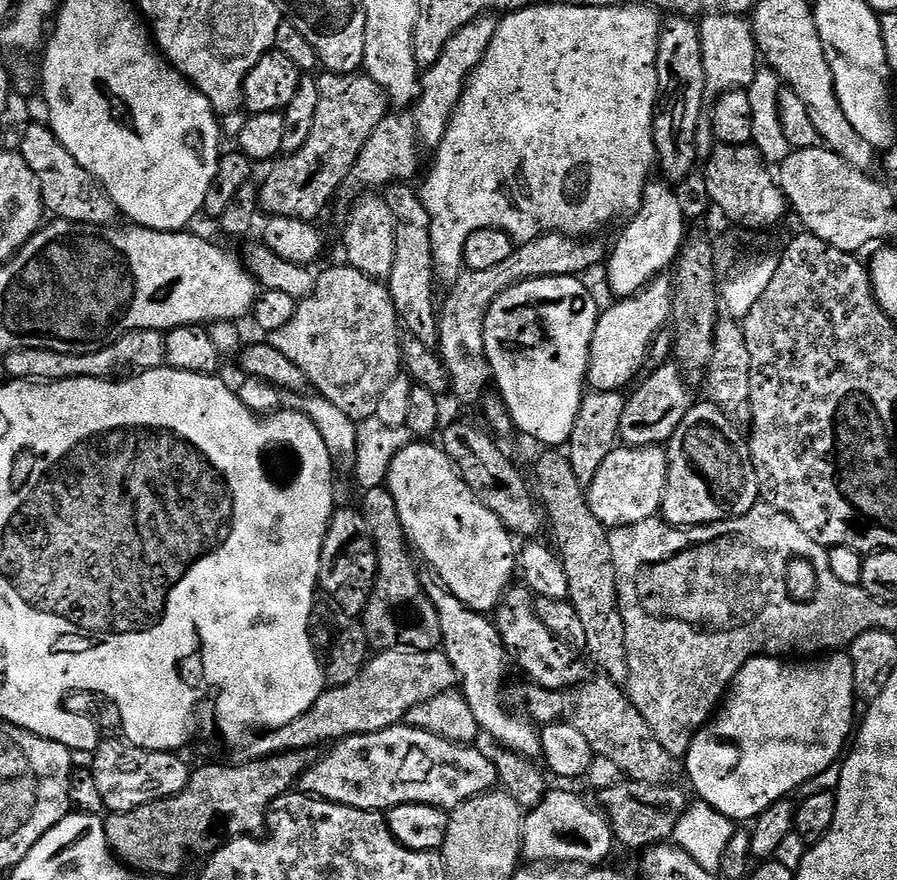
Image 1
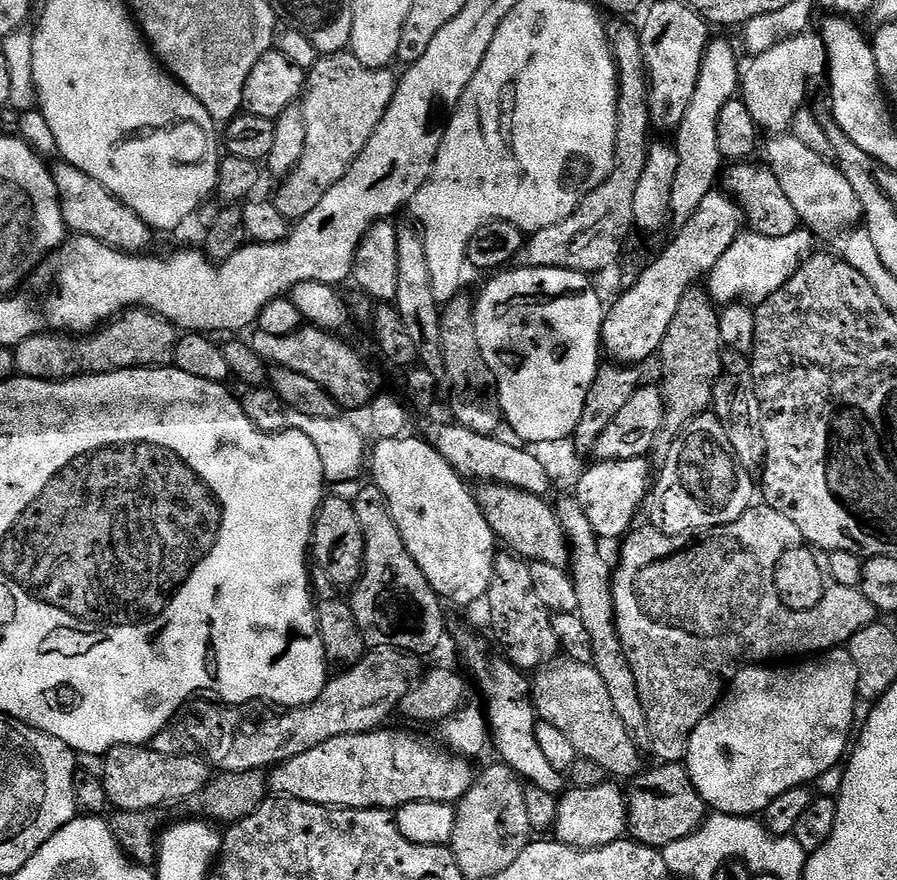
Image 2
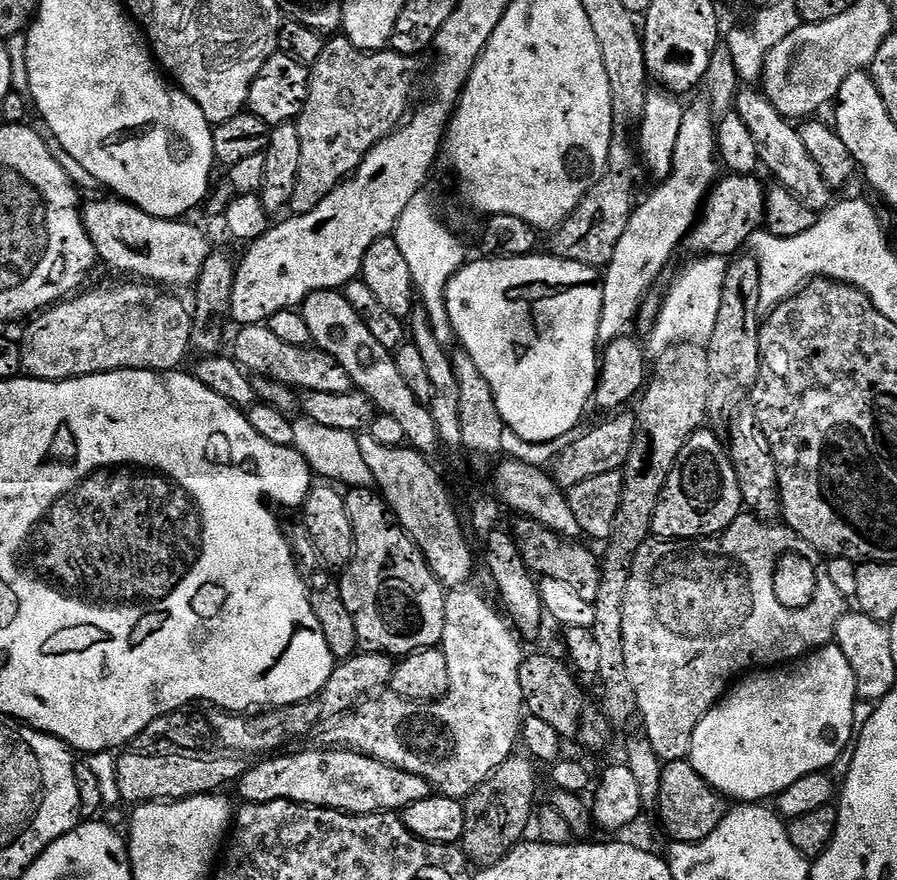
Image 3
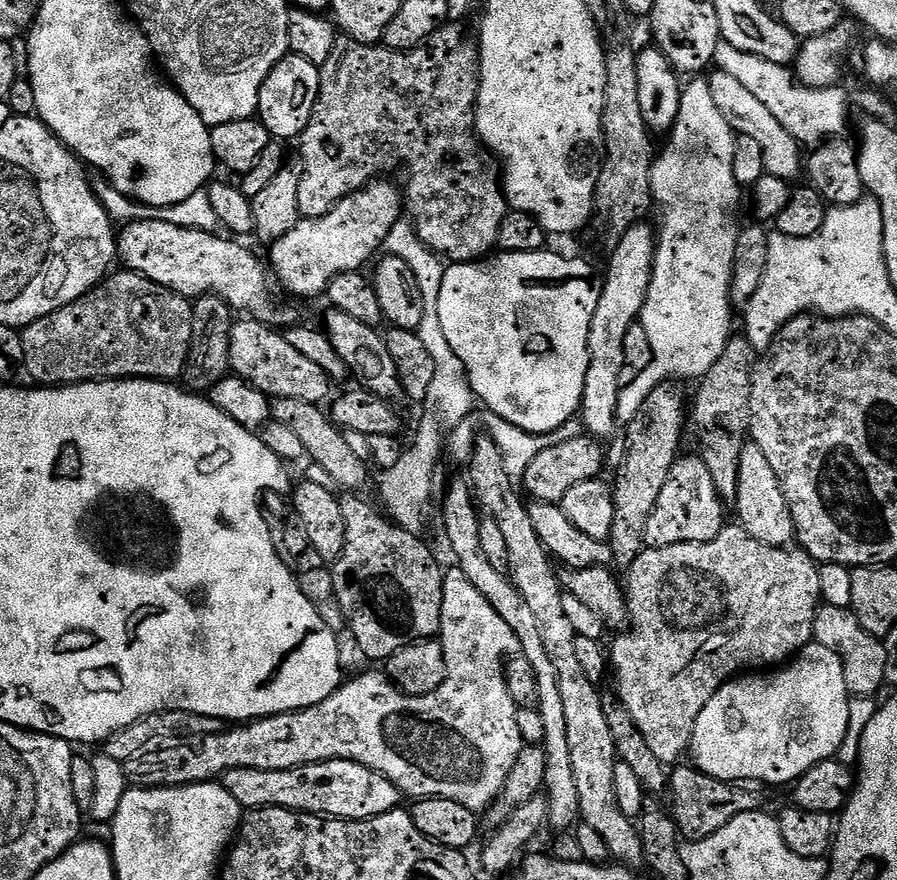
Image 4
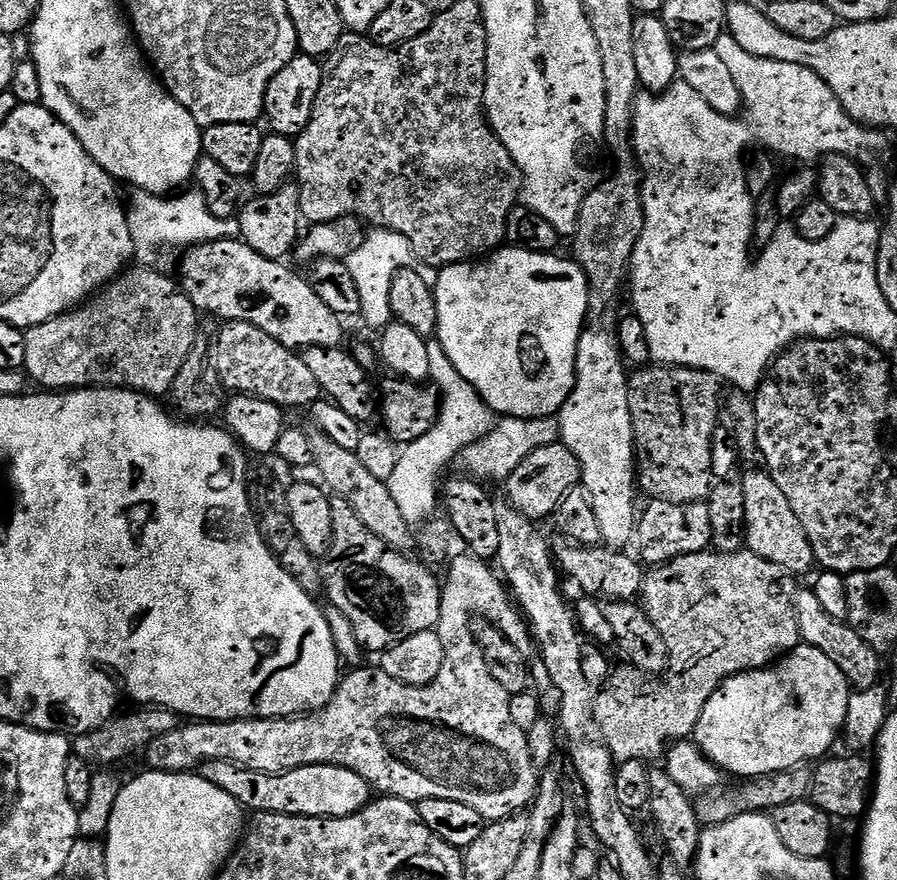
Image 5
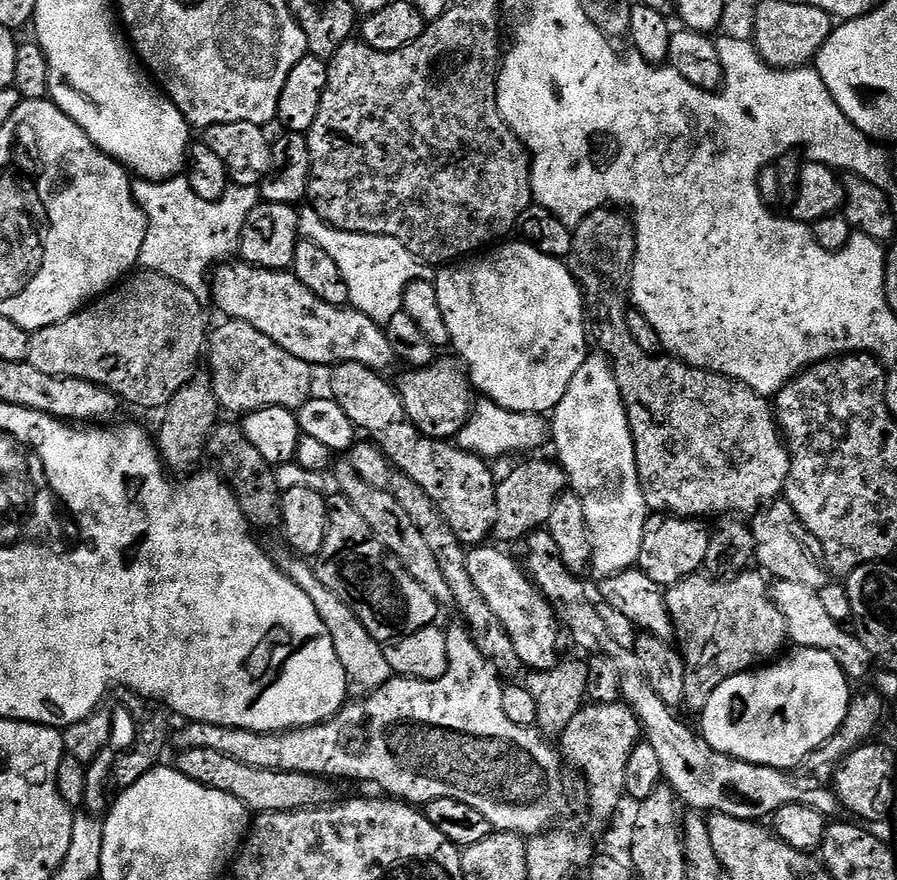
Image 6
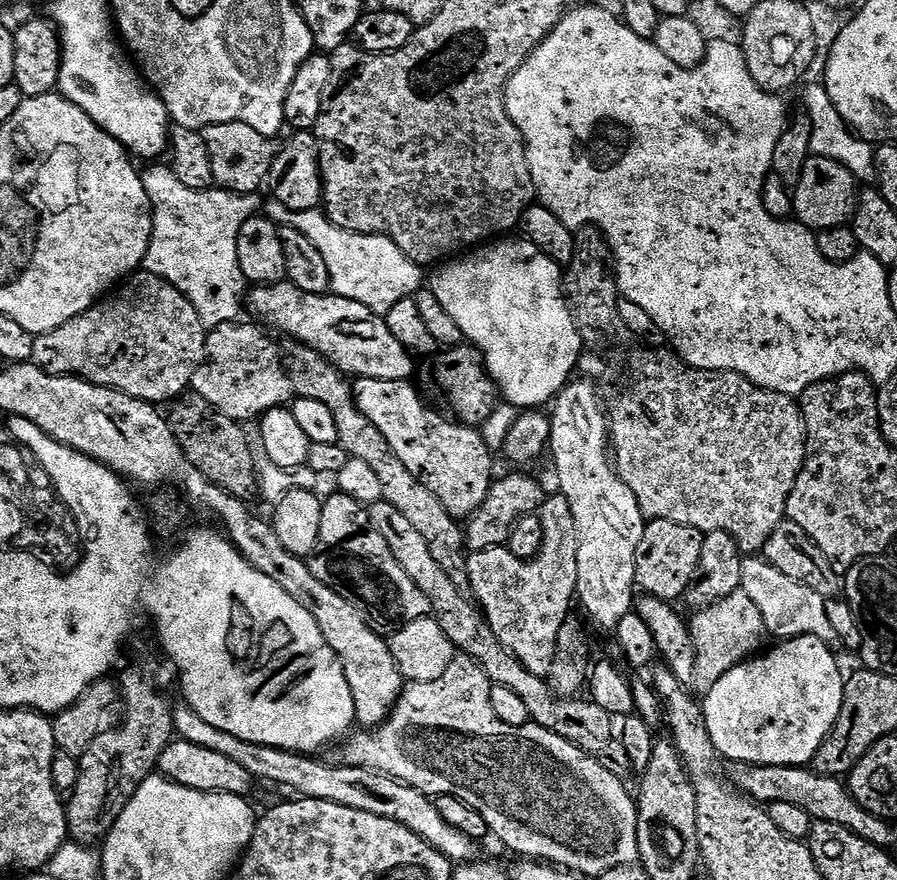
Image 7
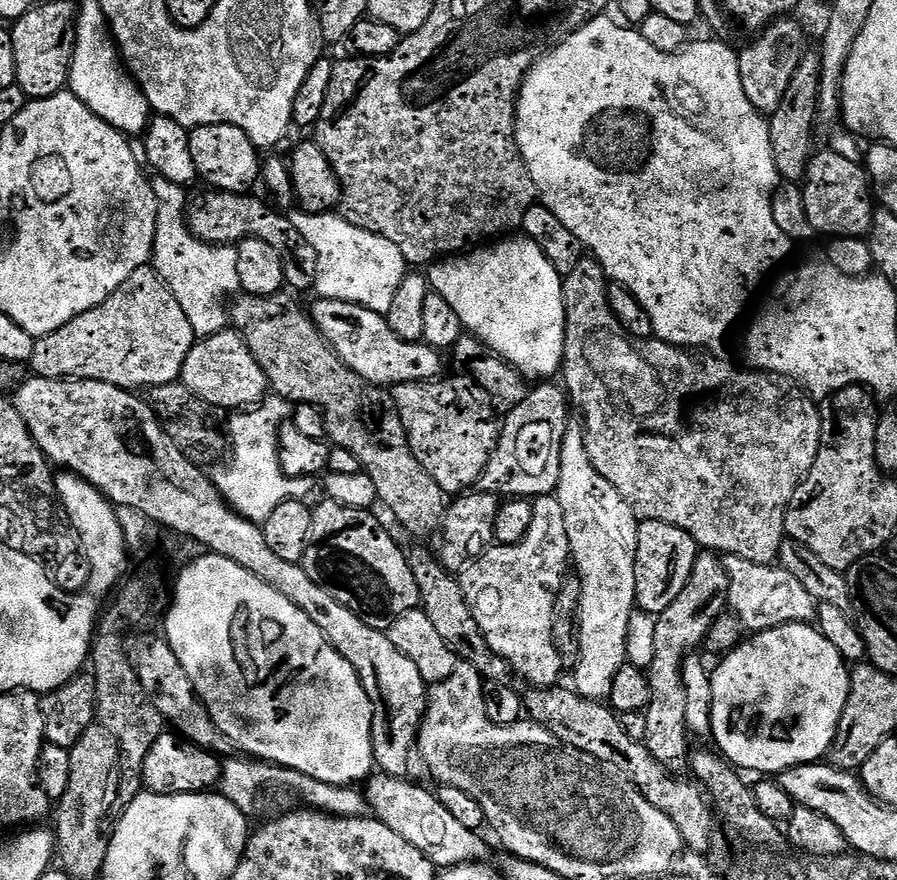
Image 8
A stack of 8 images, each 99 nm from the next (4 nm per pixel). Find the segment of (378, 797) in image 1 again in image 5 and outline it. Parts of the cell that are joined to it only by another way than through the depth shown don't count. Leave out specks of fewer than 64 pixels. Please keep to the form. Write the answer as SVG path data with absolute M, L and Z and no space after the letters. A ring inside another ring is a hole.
M211 760L201 764L198 775L206 782L226 790L230 798L240 803L249 813L273 812L287 816L324 816L342 818L361 812L373 799L374 789L354 770L346 770L333 764L315 764L302 766L289 772L266 774L249 768L238 768L225 760Z

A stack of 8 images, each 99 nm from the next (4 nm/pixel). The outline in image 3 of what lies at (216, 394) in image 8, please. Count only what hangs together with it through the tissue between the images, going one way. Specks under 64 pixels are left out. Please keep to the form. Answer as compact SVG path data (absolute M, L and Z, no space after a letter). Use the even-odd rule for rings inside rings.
M267 323L246 324L239 331L240 333L236 336L234 359L245 372L277 380L304 392L342 394L353 391L350 374L346 374L346 370L336 363L333 356L320 351L319 348L290 346L290 342L282 342L282 338L274 335Z

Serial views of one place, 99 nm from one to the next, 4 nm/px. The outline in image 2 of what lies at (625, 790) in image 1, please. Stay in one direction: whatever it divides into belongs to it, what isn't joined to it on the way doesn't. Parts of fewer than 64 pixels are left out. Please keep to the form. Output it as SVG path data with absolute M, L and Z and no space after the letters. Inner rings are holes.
M664 762L660 768L641 771L627 781L627 835L638 844L663 849L678 838L694 834L706 819L706 805L690 778L687 767L680 762Z

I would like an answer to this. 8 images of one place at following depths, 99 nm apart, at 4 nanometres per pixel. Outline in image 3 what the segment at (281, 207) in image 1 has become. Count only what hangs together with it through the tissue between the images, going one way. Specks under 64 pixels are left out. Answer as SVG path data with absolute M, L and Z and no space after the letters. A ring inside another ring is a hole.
M336 34L325 43L322 58L311 65L312 85L306 98L306 106L298 118L296 129L302 142L302 162L298 170L298 186L294 186L292 203L293 213L309 212L329 196L343 180L355 172L364 161L366 154L375 144L381 144L392 135L409 115L408 103L416 92L416 83L420 80L420 64L412 56L403 56L400 52L363 52L349 42L348 37Z

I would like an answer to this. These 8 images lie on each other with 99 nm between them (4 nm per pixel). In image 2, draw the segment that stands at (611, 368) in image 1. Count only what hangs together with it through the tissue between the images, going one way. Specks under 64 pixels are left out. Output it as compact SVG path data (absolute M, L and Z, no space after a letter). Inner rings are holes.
M713 190L702 198L698 210L694 210L691 218L683 221L679 228L680 233L641 270L640 277L607 309L600 338L609 361L621 366L640 366L643 360L651 356L653 359L659 353L666 330L670 330L670 322L674 322L678 306L682 306L682 298L714 270L722 254L745 231L746 221L743 210L727 192Z

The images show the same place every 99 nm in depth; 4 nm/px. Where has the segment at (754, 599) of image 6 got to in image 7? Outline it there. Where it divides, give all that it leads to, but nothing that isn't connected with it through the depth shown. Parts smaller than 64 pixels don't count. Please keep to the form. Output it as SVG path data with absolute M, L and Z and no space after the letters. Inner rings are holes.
M743 590L722 598L714 606L705 608L702 612L695 613L691 617L690 627L696 655L694 688L700 694L707 694L716 685L718 678L734 670L734 666L753 659L765 647L764 636L769 635L766 622L762 622L762 614L759 613L758 606L750 602L750 598Z

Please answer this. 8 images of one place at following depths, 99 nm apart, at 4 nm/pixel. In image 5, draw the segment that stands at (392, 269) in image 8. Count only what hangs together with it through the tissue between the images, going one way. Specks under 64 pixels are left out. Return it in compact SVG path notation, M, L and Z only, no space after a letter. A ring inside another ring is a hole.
M372 230L369 233L369 236L367 233L361 239L360 245L347 256L346 263L350 270L350 278L354 278L354 286L358 286L358 298L362 298L359 319L361 321L365 320L370 327L376 328L375 330L383 330L394 319L392 315L392 283L394 282L394 274L400 268L416 268L418 261L410 242L406 238L402 238L400 232Z

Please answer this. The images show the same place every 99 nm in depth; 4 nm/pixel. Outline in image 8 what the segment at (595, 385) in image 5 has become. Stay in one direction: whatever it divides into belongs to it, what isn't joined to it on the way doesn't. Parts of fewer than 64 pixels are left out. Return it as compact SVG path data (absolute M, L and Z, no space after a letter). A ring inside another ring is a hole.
M569 423L562 442L560 455L560 481L555 490L562 502L562 514L566 514L566 534L570 538L571 563L580 581L580 657L576 660L575 691L588 700L607 701L614 674L626 663L626 626L630 626L630 614L636 608L636 587L634 586L634 566L636 565L636 543L638 542L638 518L632 508L594 470L584 449L584 429L579 423Z

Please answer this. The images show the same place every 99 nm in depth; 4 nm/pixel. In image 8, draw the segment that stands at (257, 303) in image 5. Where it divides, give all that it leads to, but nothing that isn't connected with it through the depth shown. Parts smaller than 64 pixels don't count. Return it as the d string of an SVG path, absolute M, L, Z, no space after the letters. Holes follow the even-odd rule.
M323 298L313 299L310 315L318 326L322 338L326 338L328 345L366 382L377 386L395 386L397 384L409 384L410 382L422 382L423 380L435 380L441 375L444 368L444 360L437 349L431 348L423 342L406 342L390 330L387 319L381 313L374 310L366 310L357 304L350 302L338 302Z

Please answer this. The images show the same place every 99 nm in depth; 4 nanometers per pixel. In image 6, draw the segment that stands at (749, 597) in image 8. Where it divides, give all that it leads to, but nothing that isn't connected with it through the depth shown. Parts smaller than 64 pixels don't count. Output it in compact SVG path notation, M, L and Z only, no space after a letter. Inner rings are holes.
M776 580L770 588L770 599L778 606L782 618L788 627L789 641L796 648L813 648L814 650L826 650L838 666L848 675L849 681L857 682L874 668L871 654L862 646L862 642L845 625L834 622L830 614L822 607L819 591L810 586L801 586L799 582L786 582Z

